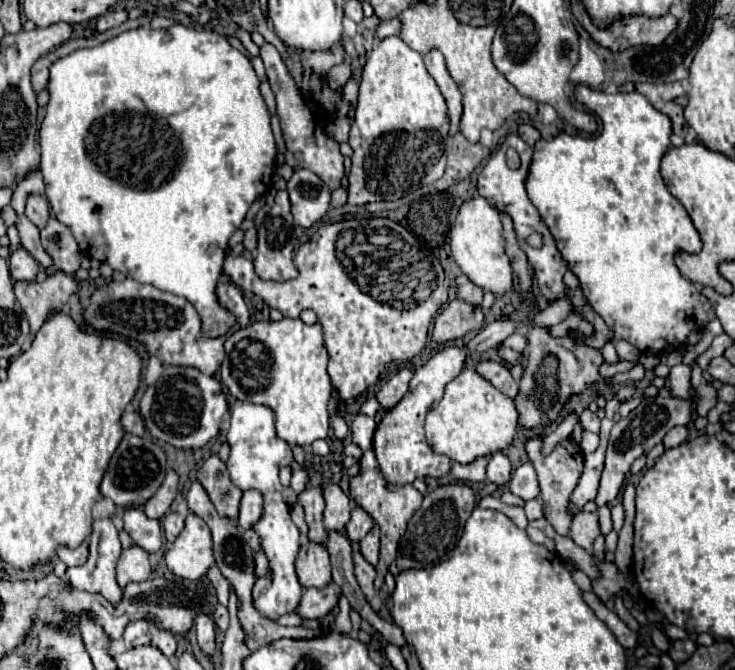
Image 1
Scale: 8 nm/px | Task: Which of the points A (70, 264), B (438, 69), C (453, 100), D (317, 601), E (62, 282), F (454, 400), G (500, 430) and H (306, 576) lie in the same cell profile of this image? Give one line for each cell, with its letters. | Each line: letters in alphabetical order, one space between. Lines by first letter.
A
B C
D
E
F G
H

